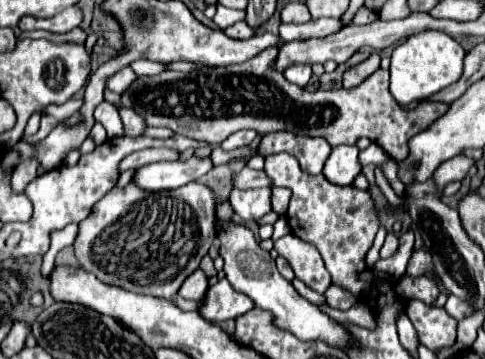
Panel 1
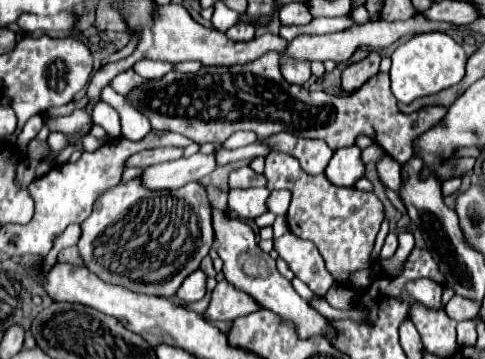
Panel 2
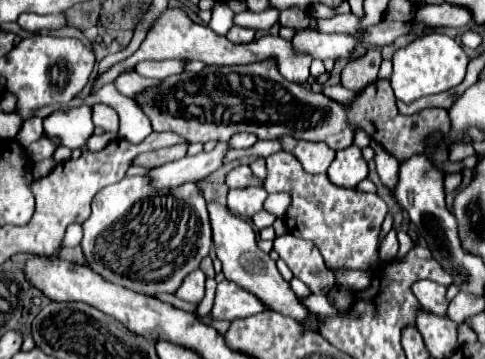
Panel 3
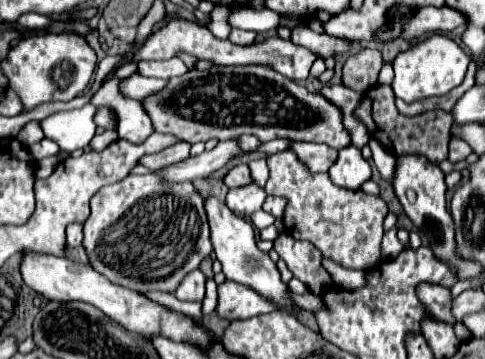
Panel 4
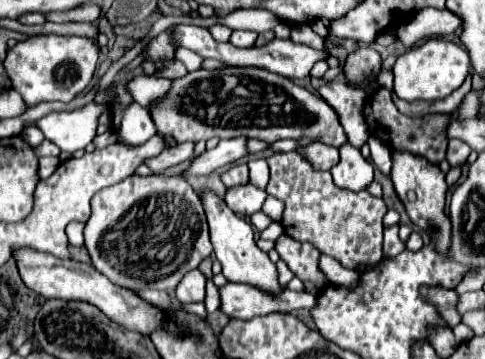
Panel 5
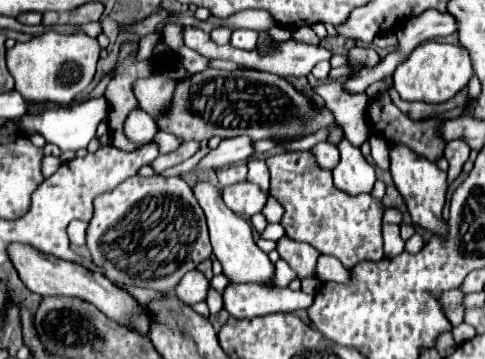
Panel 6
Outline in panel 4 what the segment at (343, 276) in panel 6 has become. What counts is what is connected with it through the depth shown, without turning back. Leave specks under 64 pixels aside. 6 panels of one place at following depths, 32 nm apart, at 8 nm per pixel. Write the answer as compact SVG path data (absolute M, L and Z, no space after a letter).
M324 260L324 268L330 272L330 276L332 276L332 280L338 288L358 290L366 282L366 272L364 270L348 270L348 268L342 268L342 266L338 266L330 260Z

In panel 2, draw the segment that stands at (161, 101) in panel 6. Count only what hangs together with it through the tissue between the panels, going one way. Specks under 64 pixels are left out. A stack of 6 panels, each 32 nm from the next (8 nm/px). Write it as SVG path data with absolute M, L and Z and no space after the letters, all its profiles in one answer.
M130 68L130 70L124 70L124 72L120 72L112 82L110 82L110 86L118 92L118 94L128 94L132 88L136 88L138 84L142 84L144 80Z

